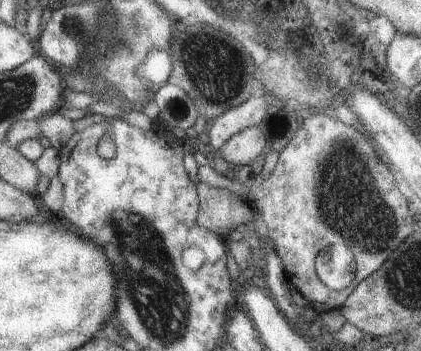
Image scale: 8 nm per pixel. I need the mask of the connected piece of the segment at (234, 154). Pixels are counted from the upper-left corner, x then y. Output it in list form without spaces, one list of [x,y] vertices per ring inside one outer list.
[[[246,128],[231,135],[217,151],[228,165],[240,168],[255,157],[264,154],[267,143],[264,134],[257,128]]]

